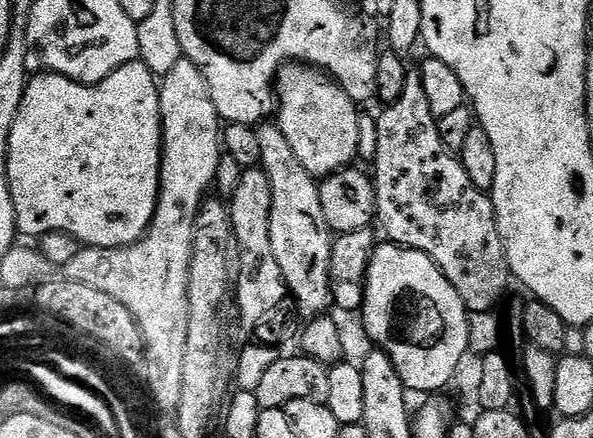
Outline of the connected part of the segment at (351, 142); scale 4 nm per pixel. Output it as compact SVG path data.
M299 61L284 63L274 84L282 137L294 149L306 173L327 177L349 166L360 151L360 111L356 102L323 70Z

